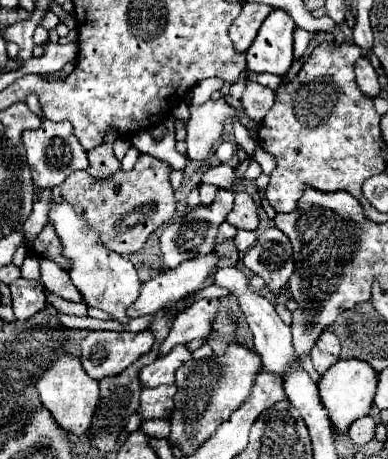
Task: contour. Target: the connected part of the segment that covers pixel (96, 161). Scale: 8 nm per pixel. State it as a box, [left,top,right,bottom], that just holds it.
[87,131,121,177]

